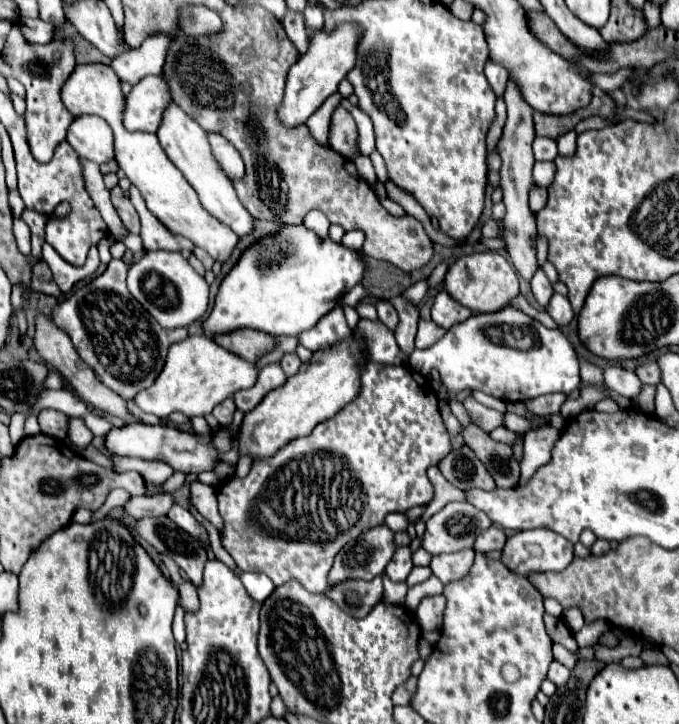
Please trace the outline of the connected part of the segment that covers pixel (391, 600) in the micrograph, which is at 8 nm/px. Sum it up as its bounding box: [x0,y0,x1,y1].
[382,575,408,605]

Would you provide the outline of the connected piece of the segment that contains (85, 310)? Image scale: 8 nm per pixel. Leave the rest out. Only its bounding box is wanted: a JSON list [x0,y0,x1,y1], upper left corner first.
[52,259,188,399]

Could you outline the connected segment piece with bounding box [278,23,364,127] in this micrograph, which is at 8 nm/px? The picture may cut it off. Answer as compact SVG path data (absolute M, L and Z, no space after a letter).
M356 23L336 25L332 33L324 33L324 27L314 31L308 51L300 55L298 61L288 71L284 101L278 109L278 115L284 125L294 127L294 125L304 123L324 103L324 99L338 89L338 83L346 77L352 65L356 65L356 45L360 43L362 31L364 29L360 29L360 25Z

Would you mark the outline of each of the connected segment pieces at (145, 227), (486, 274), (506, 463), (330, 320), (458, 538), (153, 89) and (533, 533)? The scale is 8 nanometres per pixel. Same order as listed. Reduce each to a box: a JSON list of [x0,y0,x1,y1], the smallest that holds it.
[[132,187,194,251],[444,251,518,313],[462,425,520,489],[300,307,352,351],[422,501,492,555],[124,75,170,133],[502,529,574,575]]

